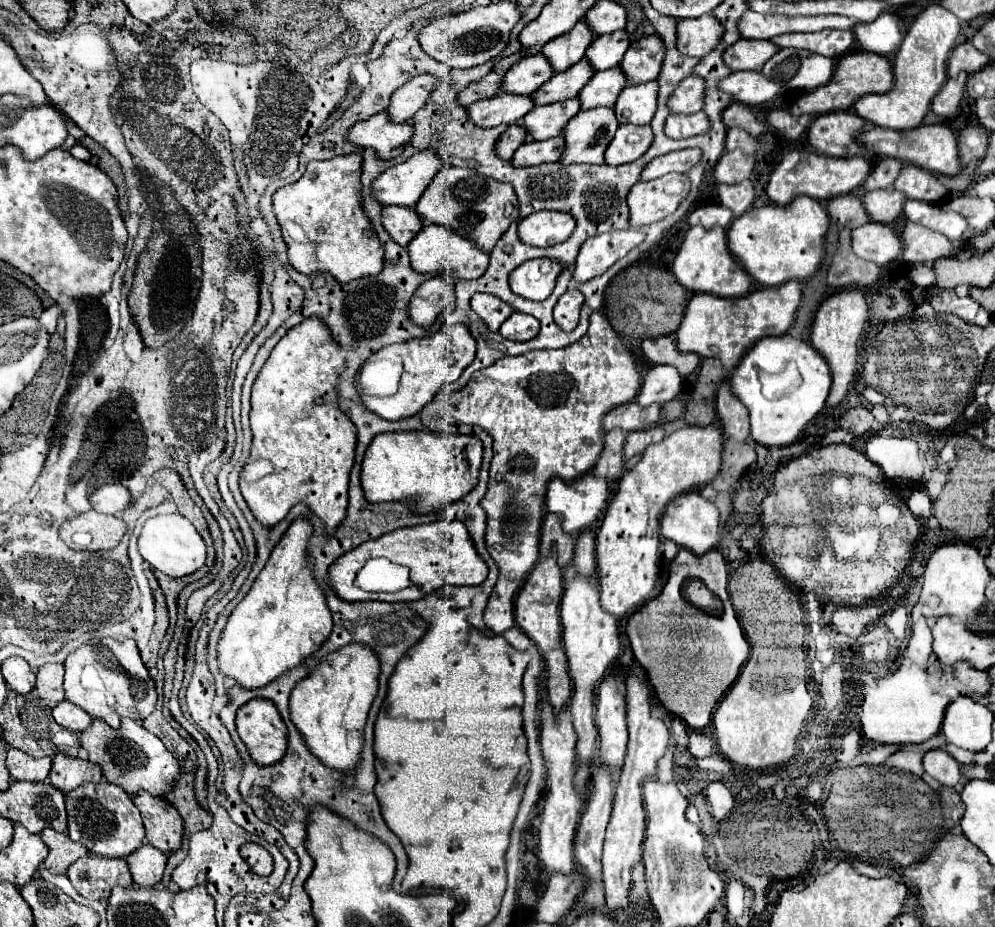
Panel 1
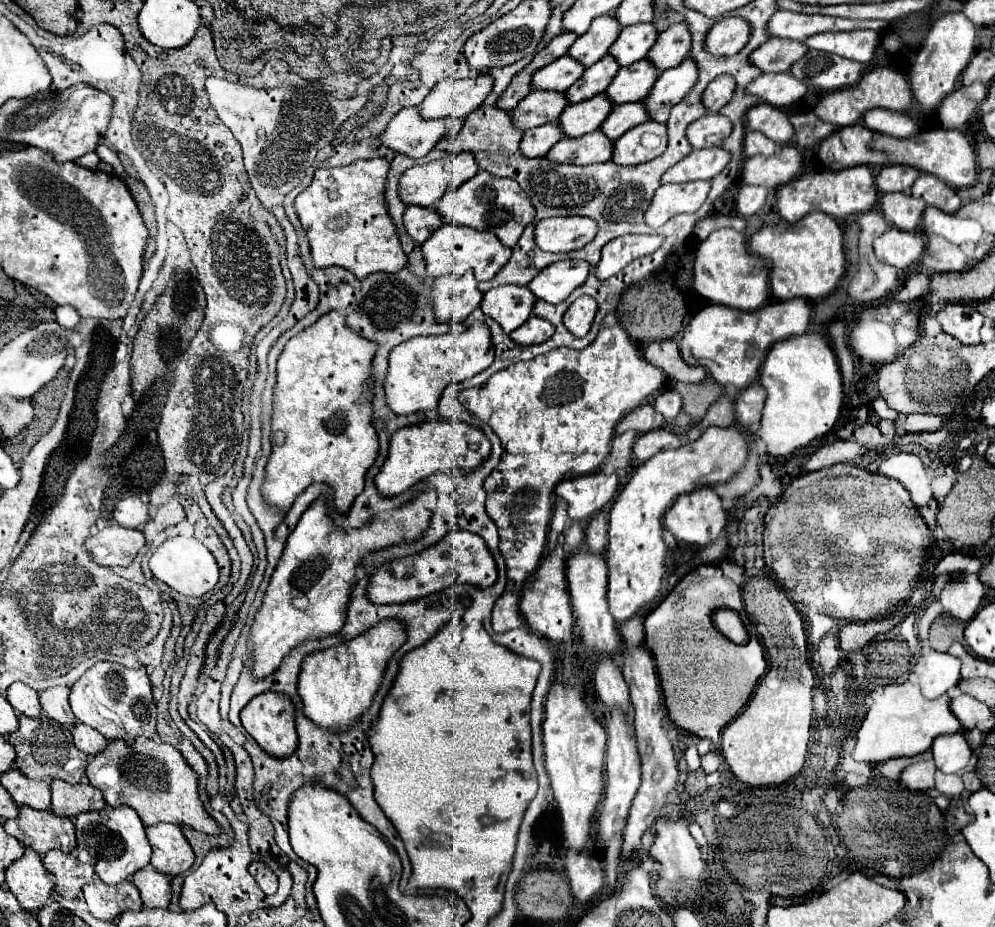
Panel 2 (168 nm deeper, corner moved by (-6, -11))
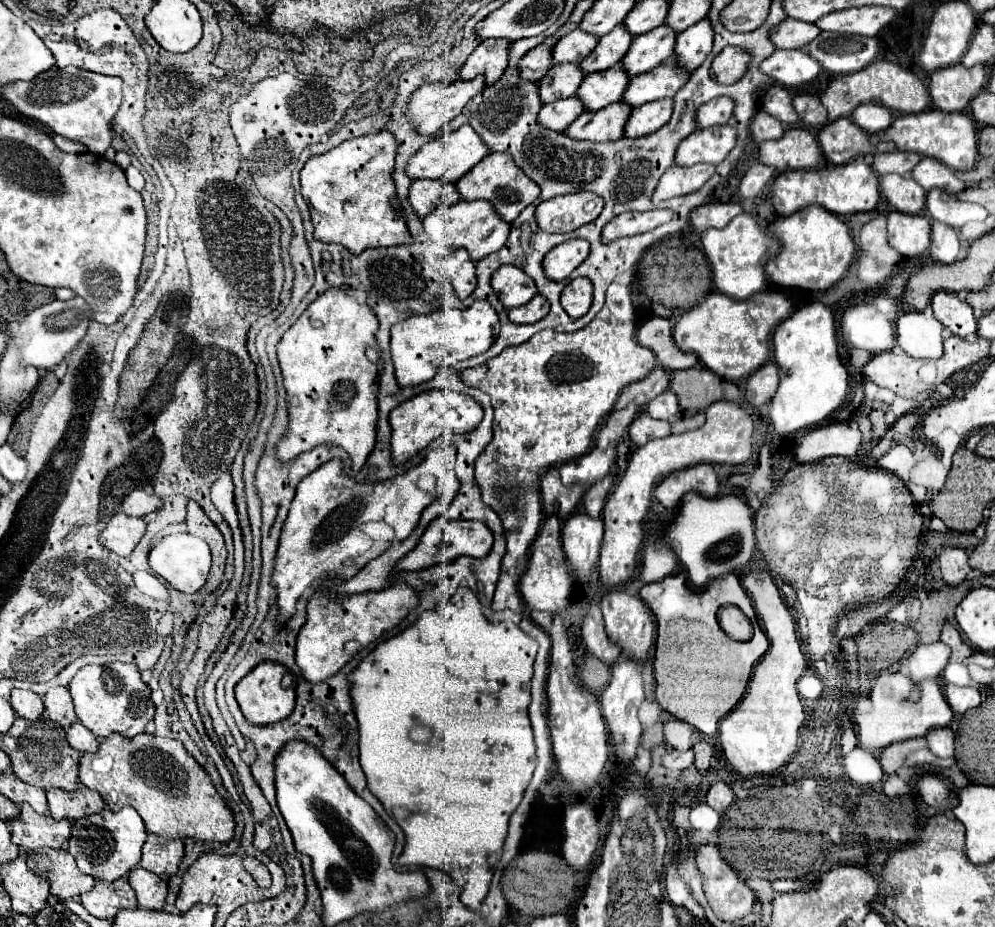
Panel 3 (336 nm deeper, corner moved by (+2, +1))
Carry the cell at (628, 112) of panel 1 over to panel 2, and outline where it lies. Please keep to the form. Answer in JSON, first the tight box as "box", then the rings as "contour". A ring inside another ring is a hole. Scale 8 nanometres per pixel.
{"box":[642,57,698,123],"contour":[[[690,57],[684,59],[682,65],[664,71],[650,89],[648,97],[642,99],[648,111],[648,119],[656,123],[666,123],[670,117],[670,109],[686,95],[686,91],[694,87],[696,77],[698,69]]]}

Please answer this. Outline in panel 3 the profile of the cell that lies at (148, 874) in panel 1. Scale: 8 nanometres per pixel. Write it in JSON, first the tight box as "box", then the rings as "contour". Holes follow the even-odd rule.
{"box":[128,867,166,911],"contour":[[[136,867],[128,875],[128,883],[136,891],[138,905],[150,911],[160,911],[164,909],[166,903],[166,881],[158,875],[152,875],[150,871]]]}

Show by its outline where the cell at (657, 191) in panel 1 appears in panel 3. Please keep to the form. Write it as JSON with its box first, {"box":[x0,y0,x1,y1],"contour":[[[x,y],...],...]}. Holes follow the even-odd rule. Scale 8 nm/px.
{"box":[652,163,716,205],"contour":[[[710,163],[692,165],[692,167],[672,165],[660,177],[652,201],[660,205],[662,201],[668,201],[672,197],[680,197],[680,195],[698,191],[714,175],[714,171],[716,171],[716,165],[710,165]]]}

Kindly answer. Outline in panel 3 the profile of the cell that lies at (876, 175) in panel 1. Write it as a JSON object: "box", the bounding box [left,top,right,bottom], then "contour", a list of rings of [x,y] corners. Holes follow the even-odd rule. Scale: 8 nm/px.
{"box":[874,151,922,175],"contour":[[[892,151],[892,153],[878,153],[874,155],[874,171],[878,175],[910,175],[912,169],[918,165],[922,157],[914,153],[904,153],[904,151]]]}

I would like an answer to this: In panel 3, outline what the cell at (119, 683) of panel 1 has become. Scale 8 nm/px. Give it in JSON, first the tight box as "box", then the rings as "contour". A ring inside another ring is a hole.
{"box":[68,663,154,739],"contour":[[[112,663],[112,667],[86,665],[74,675],[68,689],[74,699],[78,721],[98,739],[106,739],[110,733],[120,733],[128,739],[136,737],[144,733],[146,723],[154,717],[150,687],[142,681],[138,667],[132,663]]]}

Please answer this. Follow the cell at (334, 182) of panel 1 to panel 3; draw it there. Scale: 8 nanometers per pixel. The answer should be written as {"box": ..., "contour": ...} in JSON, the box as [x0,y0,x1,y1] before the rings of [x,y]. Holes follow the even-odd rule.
{"box":[300,131,412,255],"contour":[[[390,131],[364,135],[340,143],[324,155],[312,155],[300,171],[302,195],[310,205],[314,237],[324,243],[340,243],[354,255],[370,247],[412,243],[392,181],[396,137]]]}

